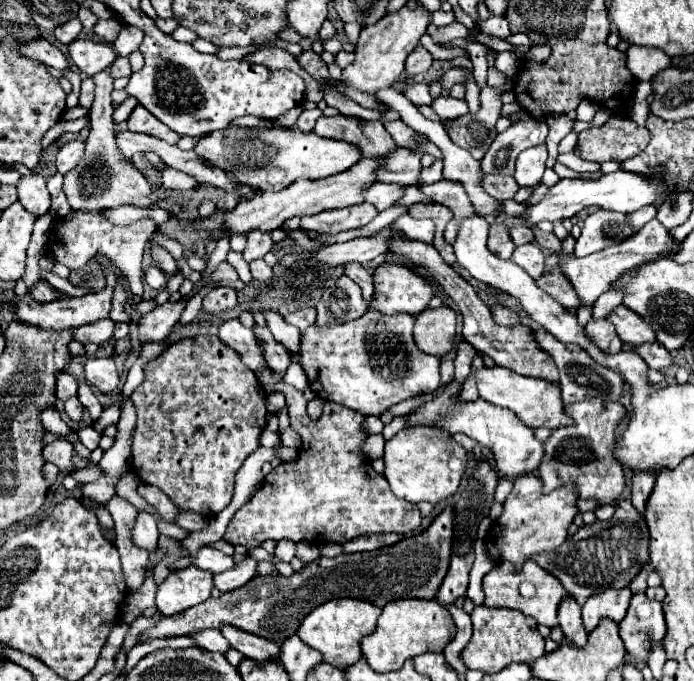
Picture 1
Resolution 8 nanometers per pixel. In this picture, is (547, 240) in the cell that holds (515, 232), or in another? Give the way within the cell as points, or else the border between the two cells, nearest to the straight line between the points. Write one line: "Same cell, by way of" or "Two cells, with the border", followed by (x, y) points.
Two cells, with the border (529, 225), (529, 228), (533, 231), (535, 242)

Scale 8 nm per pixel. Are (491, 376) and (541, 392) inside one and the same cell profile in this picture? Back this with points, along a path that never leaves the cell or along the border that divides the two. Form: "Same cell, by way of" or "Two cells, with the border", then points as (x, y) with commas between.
Same cell, by way of (515, 392)

